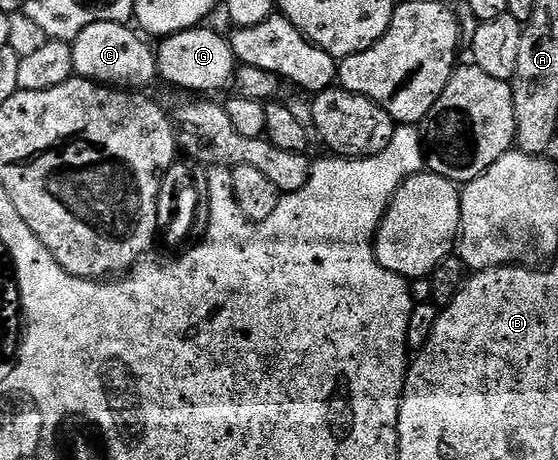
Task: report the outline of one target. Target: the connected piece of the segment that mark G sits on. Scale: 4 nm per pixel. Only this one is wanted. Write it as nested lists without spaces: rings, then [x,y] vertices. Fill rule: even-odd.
[[[207,25],[195,26],[193,30],[183,30],[159,39],[155,47],[156,72],[172,86],[180,90],[193,90],[193,95],[204,96],[207,90],[227,87],[236,74],[237,60],[232,51],[232,43],[216,30],[207,30]]]

